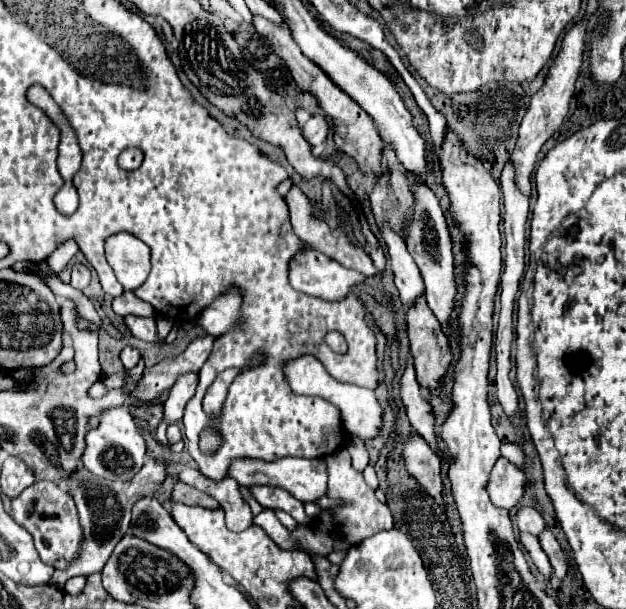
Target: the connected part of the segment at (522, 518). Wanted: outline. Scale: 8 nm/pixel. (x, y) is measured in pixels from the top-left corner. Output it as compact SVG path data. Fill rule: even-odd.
M522 506L518 508L516 512L516 524L520 528L520 532L530 532L534 536L538 536L544 528L546 528L546 522L544 518L540 516L540 512L532 506Z

